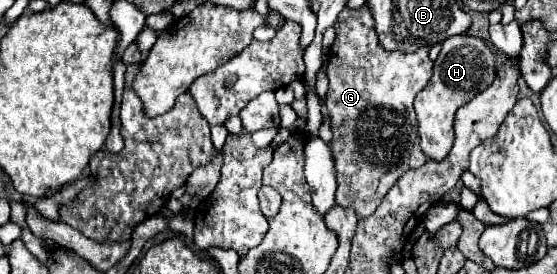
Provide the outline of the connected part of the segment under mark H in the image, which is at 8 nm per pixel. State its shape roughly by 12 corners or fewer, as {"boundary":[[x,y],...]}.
{"boundary":[[449,37],[415,97],[421,149],[443,161],[453,117],[495,79],[495,53]]}

